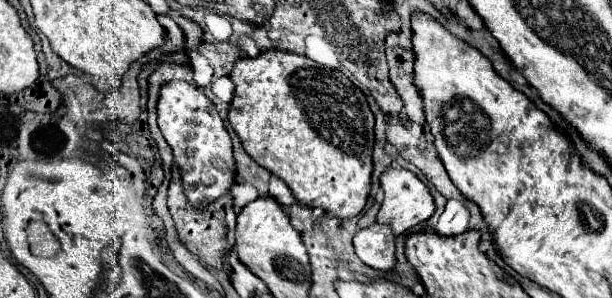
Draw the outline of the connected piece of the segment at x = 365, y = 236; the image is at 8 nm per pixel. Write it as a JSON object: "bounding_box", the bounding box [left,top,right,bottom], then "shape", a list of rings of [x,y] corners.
{"bounding_box":[353,223,395,271],"shape":[[[373,223],[353,237],[357,257],[373,269],[391,271],[395,267],[395,235],[387,225]]]}

